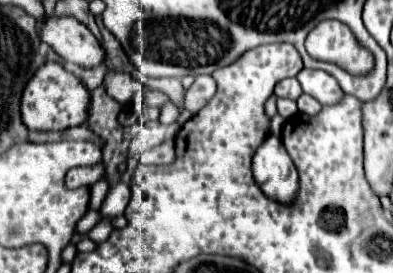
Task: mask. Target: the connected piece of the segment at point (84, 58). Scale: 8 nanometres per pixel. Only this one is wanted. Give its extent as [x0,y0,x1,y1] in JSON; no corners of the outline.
[42,18,106,68]

